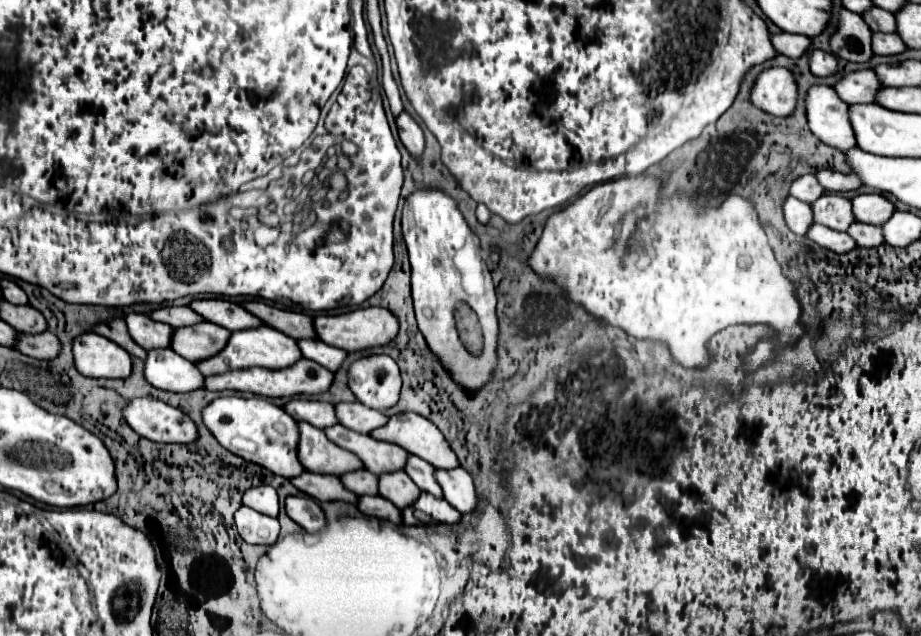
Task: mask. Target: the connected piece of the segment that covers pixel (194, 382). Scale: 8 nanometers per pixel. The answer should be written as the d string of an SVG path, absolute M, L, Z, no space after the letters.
M150 350L144 362L146 380L160 390L190 392L204 390L204 374L194 362L182 358L174 350Z

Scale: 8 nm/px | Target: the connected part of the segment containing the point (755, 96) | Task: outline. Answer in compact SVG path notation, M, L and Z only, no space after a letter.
M786 68L764 70L752 88L752 102L774 116L790 116L798 102L798 84L794 74Z

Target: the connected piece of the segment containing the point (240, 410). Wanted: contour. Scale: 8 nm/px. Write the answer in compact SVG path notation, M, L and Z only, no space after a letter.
M252 396L252 398L218 398L206 406L202 412L204 424L214 434L214 438L232 454L264 466L276 476L296 478L304 472L304 466L298 462L298 440L300 430L294 418L286 414L282 408L274 406L268 398Z

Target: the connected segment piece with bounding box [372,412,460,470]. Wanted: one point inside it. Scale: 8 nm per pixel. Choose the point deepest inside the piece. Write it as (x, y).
(419, 436)

